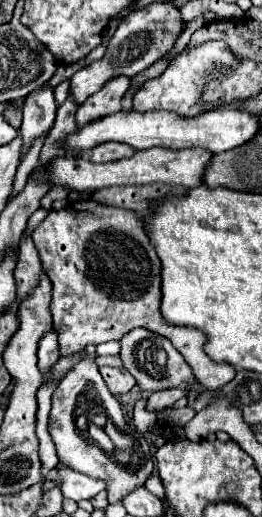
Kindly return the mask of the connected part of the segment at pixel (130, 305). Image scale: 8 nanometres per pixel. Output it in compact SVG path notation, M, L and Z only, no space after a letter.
M81 199L75 203L69 203L61 211L49 211L49 215L41 221L41 225L33 231L33 243L39 251L43 271L53 283L53 301L51 301L51 315L53 315L53 329L59 337L59 349L61 355L71 355L81 349L85 349L89 343L99 345L105 341L119 341L125 331L131 331L135 327L145 327L153 333L159 333L167 337L173 347L189 361L193 367L193 373L205 387L209 389L221 389L225 383L229 383L235 375L235 369L227 363L213 363L209 355L203 351L205 333L191 327L175 327L163 321L159 313L159 301L161 301L161 263L159 257L149 243L149 237L143 229L143 219L133 215L131 211L117 209L117 207L105 207L95 203L93 199Z

